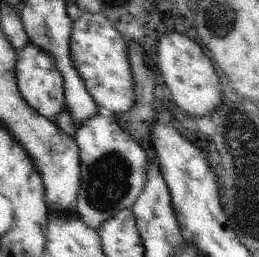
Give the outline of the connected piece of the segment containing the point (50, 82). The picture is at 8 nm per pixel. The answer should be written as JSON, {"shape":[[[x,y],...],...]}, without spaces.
{"shape":[[[27,43],[23,50],[17,50],[17,84],[19,84],[19,92],[23,94],[25,102],[37,110],[39,114],[43,114],[49,120],[57,120],[57,116],[62,110],[66,109],[64,99],[64,80],[61,72],[57,70],[57,62],[51,54],[45,54],[41,48],[37,48],[35,44]]]}

